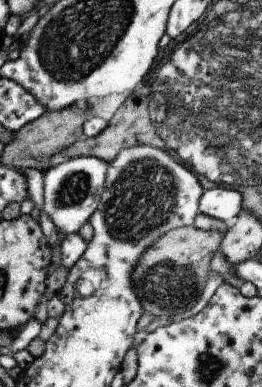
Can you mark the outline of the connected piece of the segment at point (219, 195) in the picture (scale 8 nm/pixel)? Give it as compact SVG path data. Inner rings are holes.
M208 188L204 190L204 194L199 200L199 211L205 215L224 221L228 227L236 222L236 217L243 211L242 195L234 188Z

